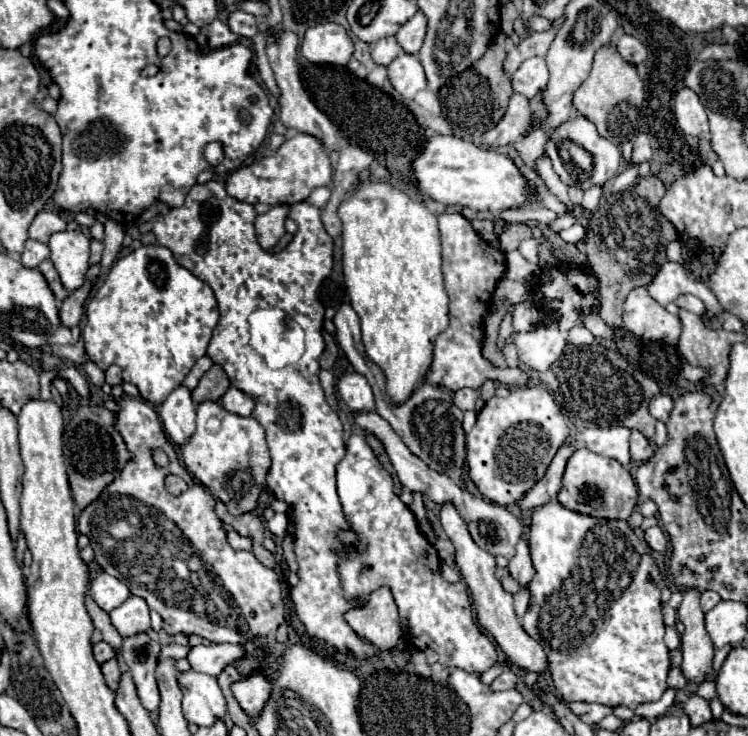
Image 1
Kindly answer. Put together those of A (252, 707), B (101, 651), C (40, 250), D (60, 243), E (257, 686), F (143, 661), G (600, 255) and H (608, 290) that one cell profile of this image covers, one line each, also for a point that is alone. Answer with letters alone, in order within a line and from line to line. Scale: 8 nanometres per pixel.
A E
B
C
D
F
G H

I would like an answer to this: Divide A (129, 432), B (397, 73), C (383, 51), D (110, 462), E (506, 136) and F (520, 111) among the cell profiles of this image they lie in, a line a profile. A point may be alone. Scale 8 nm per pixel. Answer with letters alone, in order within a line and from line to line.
A
B
C
D
E F

